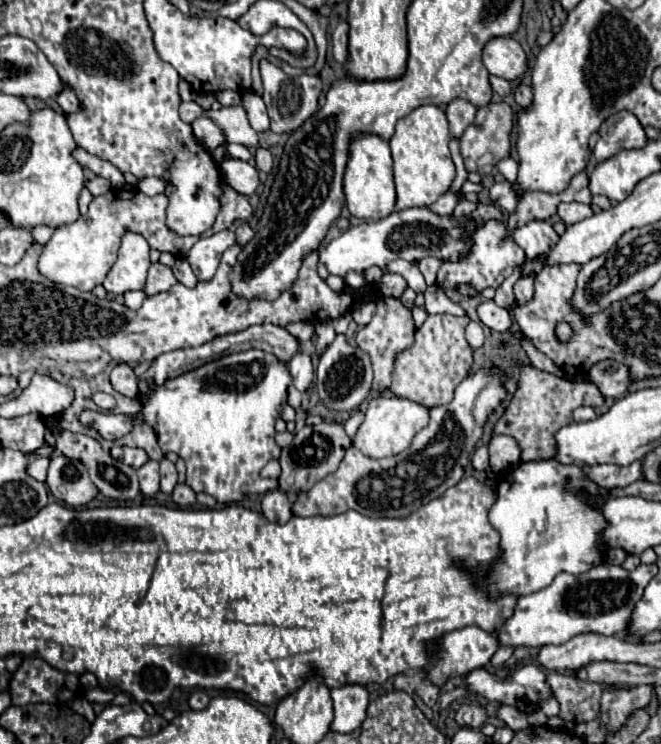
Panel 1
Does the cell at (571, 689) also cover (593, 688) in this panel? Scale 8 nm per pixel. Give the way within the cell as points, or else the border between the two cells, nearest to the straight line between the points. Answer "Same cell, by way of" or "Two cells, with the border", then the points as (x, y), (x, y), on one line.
Same cell, by way of (580, 696)

